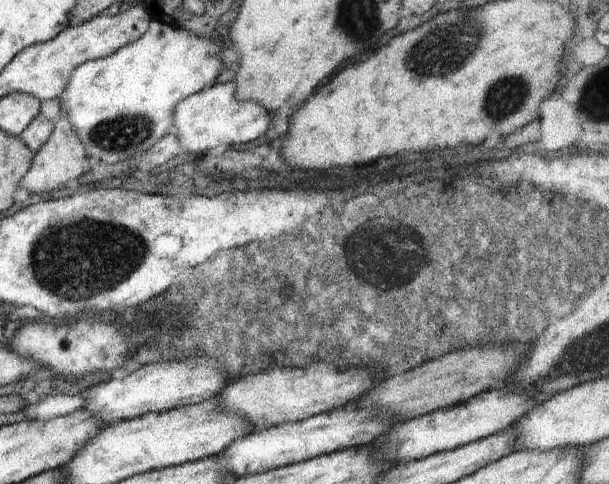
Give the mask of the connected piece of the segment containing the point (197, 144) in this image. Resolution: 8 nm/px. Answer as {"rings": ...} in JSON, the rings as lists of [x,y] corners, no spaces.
{"rings":[[[232,80],[213,84],[180,101],[174,112],[173,132],[180,137],[180,151],[193,157],[197,153],[198,157],[200,152],[208,153],[217,145],[241,145],[265,135],[273,125],[274,116],[261,102],[237,99],[236,83]]]}

